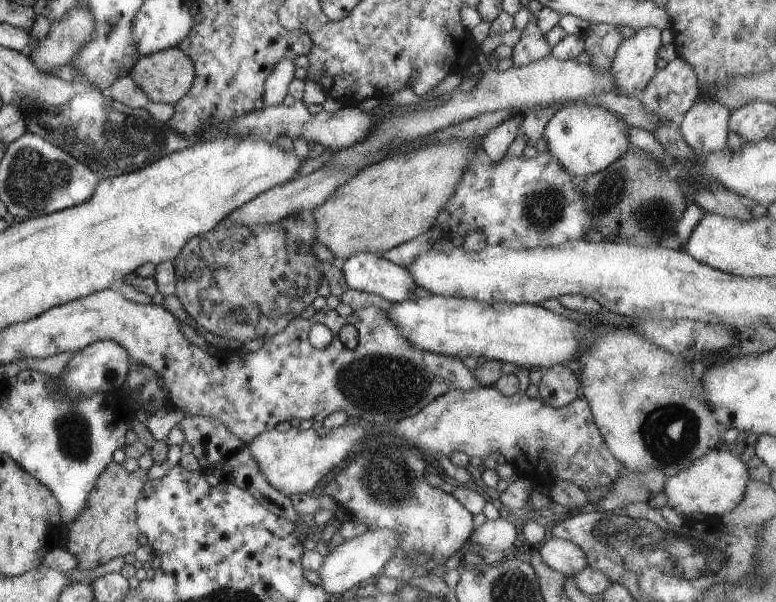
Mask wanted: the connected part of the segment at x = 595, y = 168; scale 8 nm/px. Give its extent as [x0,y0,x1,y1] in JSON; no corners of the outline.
[542,104,630,178]

